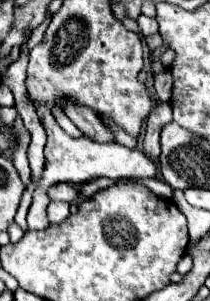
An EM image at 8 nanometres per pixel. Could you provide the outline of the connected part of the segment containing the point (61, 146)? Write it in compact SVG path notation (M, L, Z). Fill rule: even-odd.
M38 105L36 109L42 127L46 129L48 141L44 147L44 155L46 155L46 163L44 163L44 175L42 175L42 187L48 189L54 183L74 183L74 185L82 185L90 179L96 177L108 177L108 179L144 179L144 177L156 177L158 167L156 163L146 157L142 151L138 149L128 149L124 145L118 143L98 143L98 141L90 141L88 137L80 137L74 139L68 133L64 133L58 123L54 121L50 107L48 105Z

